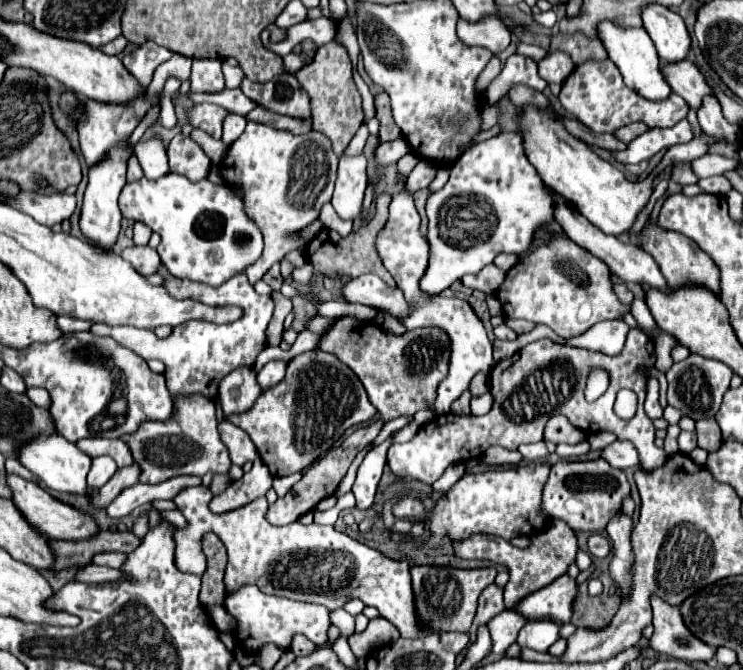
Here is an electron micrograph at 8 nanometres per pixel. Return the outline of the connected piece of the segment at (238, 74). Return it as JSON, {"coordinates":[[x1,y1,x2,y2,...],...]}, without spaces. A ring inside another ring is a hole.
{"coordinates":[[222,65,224,77,226,77,226,87,240,87,242,79,244,79,244,71,240,67,230,67,230,65]]}

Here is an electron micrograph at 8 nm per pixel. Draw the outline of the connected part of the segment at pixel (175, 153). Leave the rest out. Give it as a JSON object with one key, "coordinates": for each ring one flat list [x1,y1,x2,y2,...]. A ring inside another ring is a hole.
{"coordinates":[[179,133,167,147,170,171,184,175,190,181,202,181,208,177,210,157,204,155,202,147,196,145,190,135]]}

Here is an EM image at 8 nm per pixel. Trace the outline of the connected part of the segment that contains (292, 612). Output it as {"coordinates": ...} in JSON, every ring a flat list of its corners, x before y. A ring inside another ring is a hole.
{"coordinates":[[244,585,236,593,226,595,224,607,232,617,238,619,236,637,240,645,248,649,248,653,256,653,266,643,276,643,282,649,288,649,292,635,296,633,304,633,316,645,326,643,326,631,330,627,330,617,328,617,328,609,322,605,310,605,310,603,290,601,286,597,266,595,254,585]]}

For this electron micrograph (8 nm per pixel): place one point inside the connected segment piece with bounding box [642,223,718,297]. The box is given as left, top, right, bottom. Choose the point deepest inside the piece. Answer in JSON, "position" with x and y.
{"position":[682,263]}

